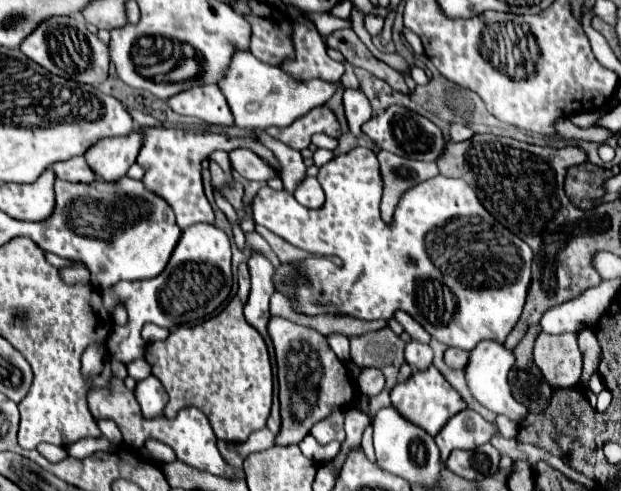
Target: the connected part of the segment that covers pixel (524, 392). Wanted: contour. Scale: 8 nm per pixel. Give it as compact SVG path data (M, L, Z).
M540 325L528 327L524 339L514 349L516 363L508 379L514 399L526 405L530 411L544 411L552 397L548 381L540 375L540 369L532 361L532 347L540 331L542 331Z

